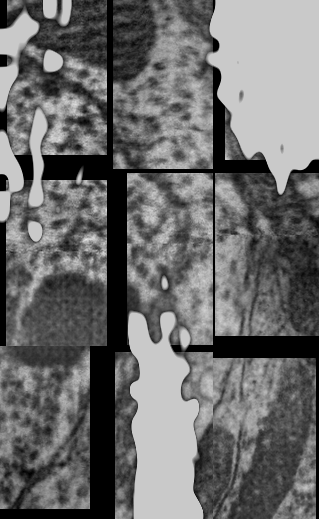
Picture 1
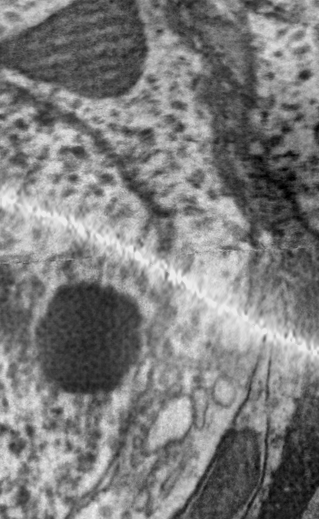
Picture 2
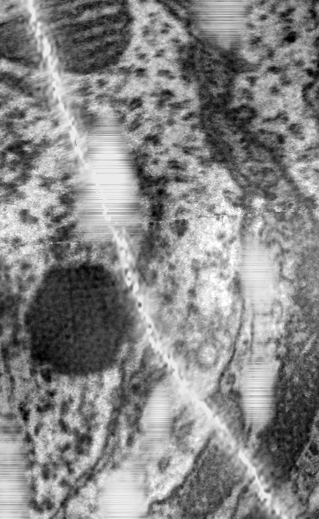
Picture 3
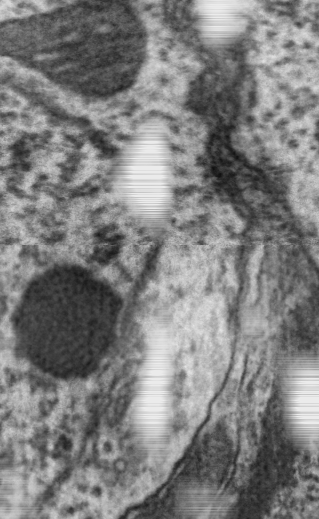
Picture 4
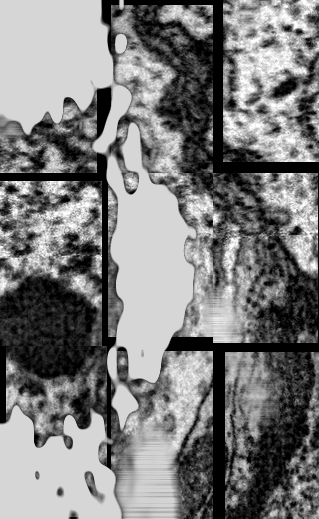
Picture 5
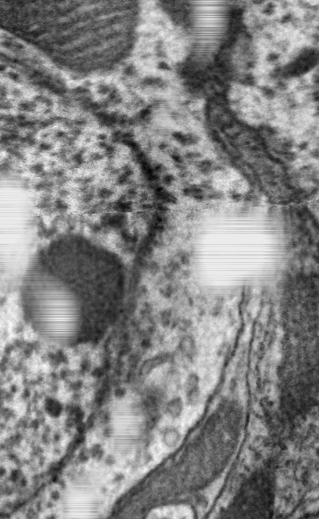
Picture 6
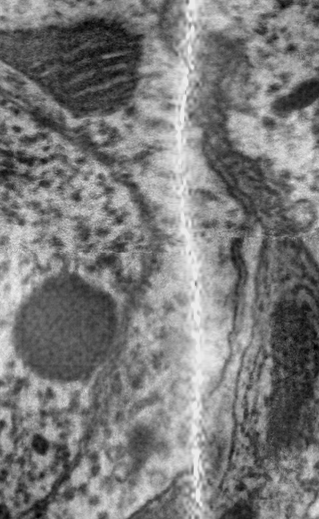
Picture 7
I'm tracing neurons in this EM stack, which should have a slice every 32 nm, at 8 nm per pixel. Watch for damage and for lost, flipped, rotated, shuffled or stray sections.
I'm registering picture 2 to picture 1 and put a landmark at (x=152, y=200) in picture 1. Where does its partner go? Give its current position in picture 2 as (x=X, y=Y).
(x=135, y=211)

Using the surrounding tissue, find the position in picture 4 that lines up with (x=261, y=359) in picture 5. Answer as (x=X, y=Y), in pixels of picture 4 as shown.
(x=267, y=357)

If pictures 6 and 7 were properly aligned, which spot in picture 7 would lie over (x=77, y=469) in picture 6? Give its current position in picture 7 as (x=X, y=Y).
(x=61, y=507)

